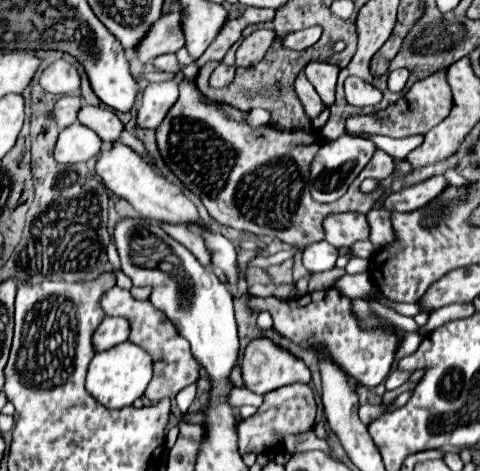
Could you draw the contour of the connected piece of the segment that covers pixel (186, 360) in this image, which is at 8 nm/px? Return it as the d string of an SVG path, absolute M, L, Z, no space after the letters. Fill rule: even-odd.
M118 286L110 288L108 292L102 294L100 298L100 308L104 312L104 316L122 316L130 322L130 336L128 340L138 344L140 348L144 348L146 352L150 352L152 356L152 368L154 368L154 376L144 392L144 396L150 402L160 402L162 398L174 398L178 394L178 390L194 384L198 380L198 370L200 364L194 360L190 346L186 344L186 340L176 332L174 324L170 324L170 320L166 318L164 312L158 312L152 302L140 302L136 298L132 298L130 290L122 290Z

